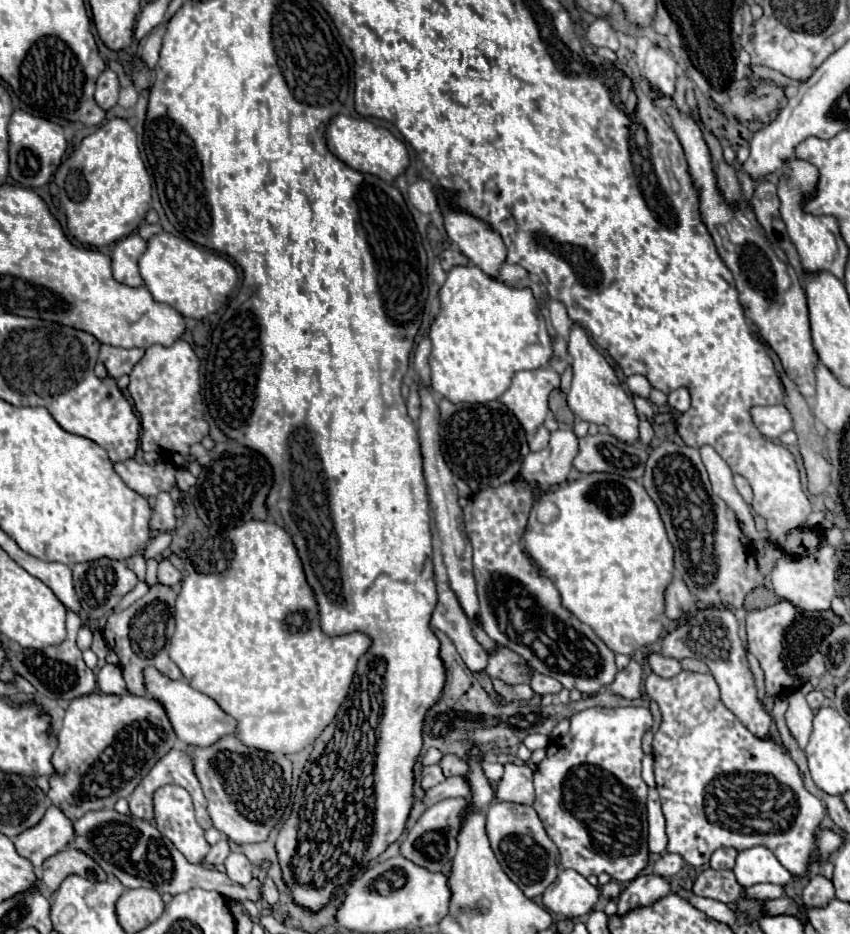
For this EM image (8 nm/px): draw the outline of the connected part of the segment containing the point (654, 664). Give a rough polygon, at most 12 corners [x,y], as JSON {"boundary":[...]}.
{"boundary":[[650,653],[652,671],[670,679],[682,671],[680,661]]}

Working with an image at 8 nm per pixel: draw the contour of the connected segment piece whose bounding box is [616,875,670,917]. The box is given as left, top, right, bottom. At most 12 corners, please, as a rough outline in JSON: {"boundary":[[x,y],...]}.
{"boundary":[[640,875],[618,897],[618,917],[670,893],[668,879]]}

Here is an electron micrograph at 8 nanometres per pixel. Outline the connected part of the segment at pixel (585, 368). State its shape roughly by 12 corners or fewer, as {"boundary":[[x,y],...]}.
{"boundary":[[572,325],[576,419],[640,441],[632,397],[586,331]]}

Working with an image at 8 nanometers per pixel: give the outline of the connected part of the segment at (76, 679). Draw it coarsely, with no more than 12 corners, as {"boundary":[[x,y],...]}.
{"boundary":[[68,611],[68,637],[46,649],[20,649],[18,675],[40,697],[72,701],[96,689],[76,647],[80,617]]}

